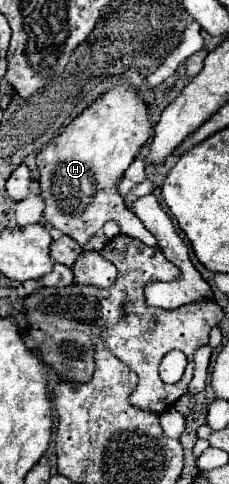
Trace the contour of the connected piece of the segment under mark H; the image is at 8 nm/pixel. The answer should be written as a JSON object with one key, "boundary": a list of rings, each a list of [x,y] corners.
{"boundary":[[[122,83],[104,93],[36,157],[40,171],[38,183],[46,203],[44,221],[76,239],[80,245],[94,237],[108,221],[114,221],[120,225],[122,235],[156,247],[158,239],[148,229],[142,229],[140,219],[124,205],[114,189],[116,179],[124,175],[148,137],[148,109],[144,101],[138,99],[136,91],[128,83]]]}

